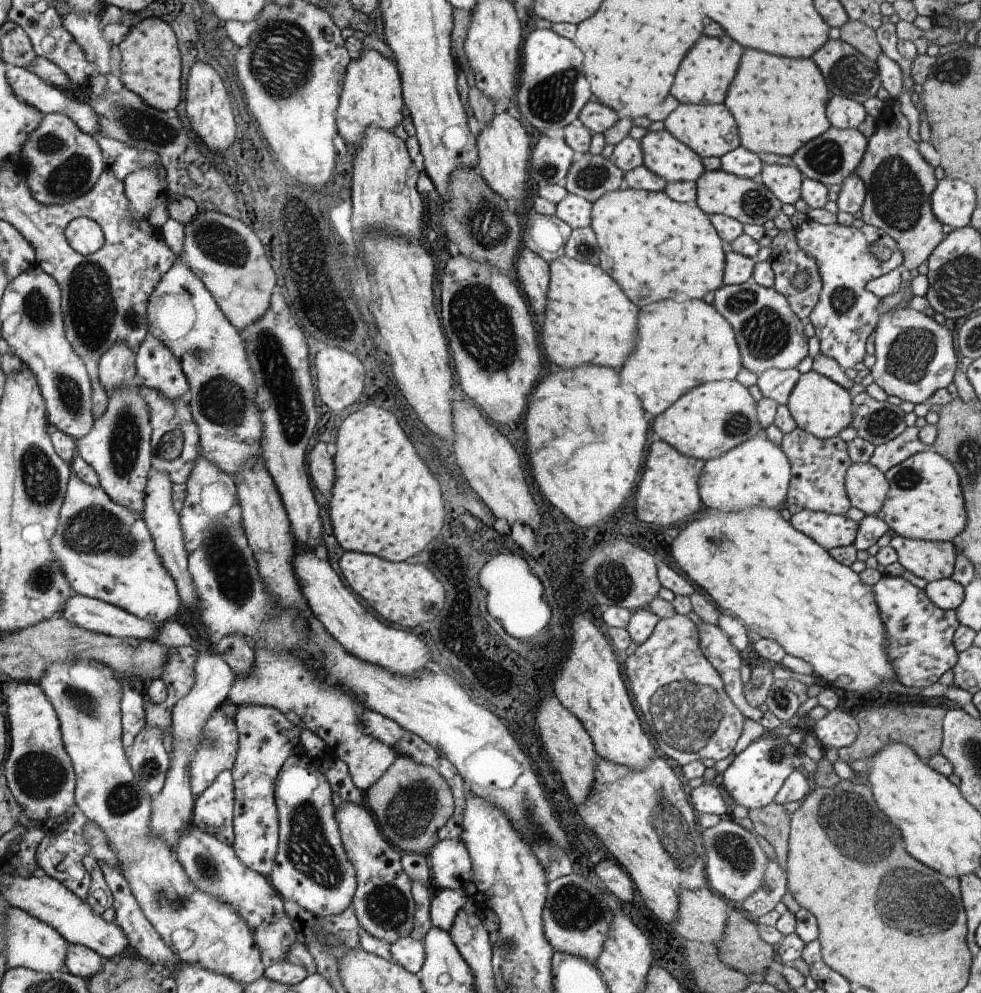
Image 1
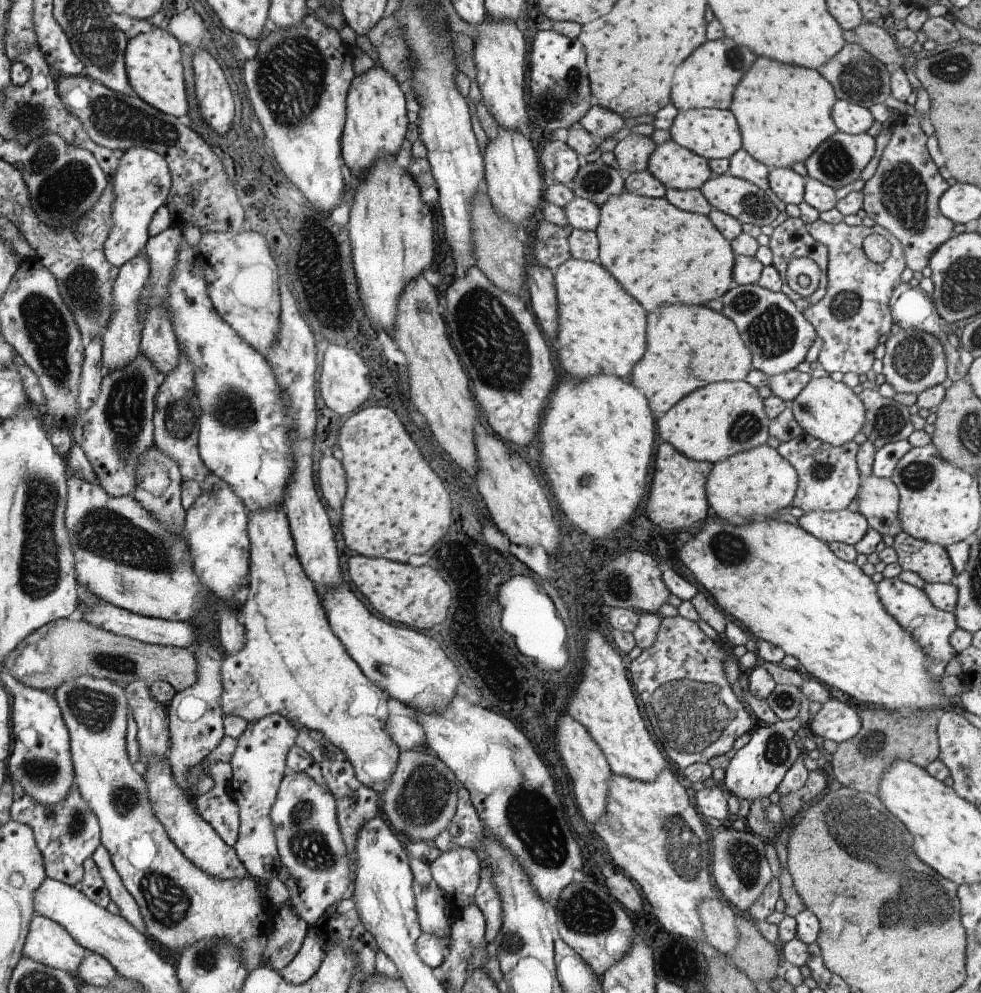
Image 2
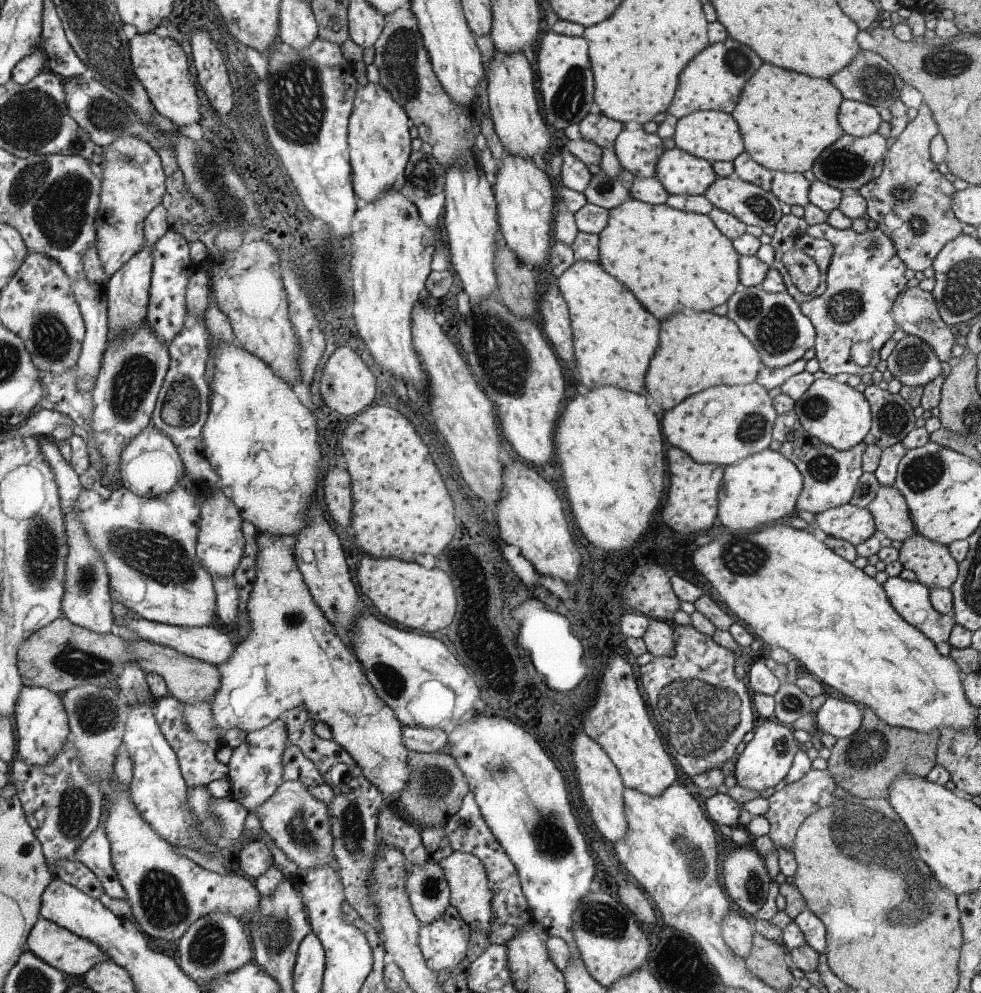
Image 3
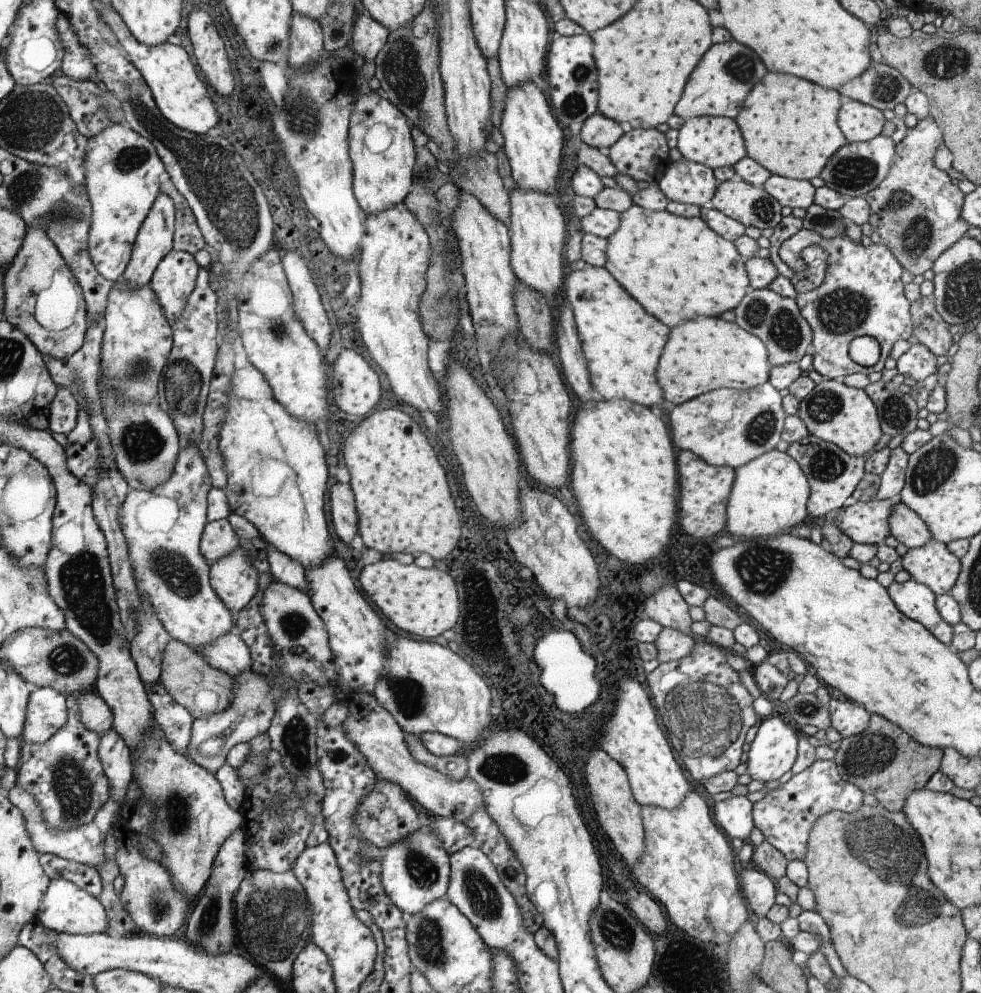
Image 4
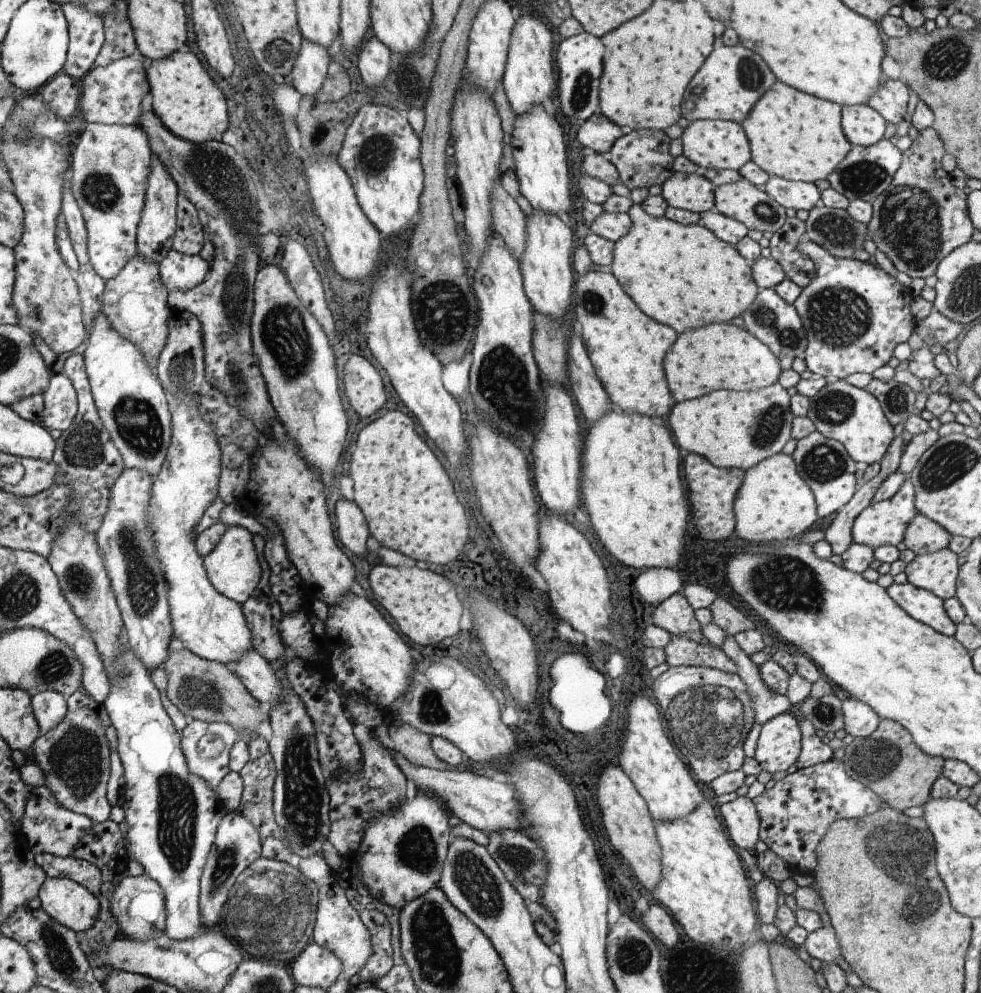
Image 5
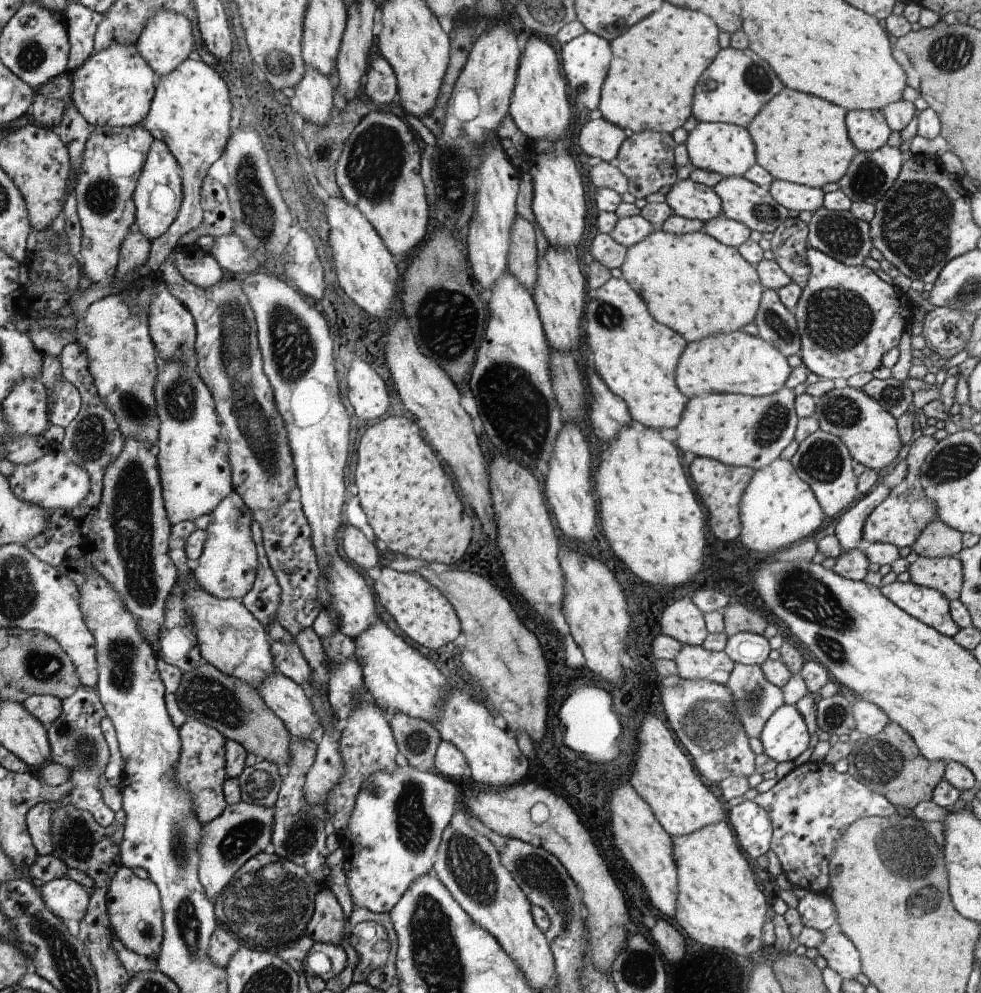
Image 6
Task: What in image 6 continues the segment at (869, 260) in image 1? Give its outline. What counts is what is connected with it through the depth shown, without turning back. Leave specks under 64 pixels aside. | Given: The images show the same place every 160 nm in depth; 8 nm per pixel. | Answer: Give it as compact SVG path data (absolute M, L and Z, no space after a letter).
M808 247L807 264L810 274L793 311L801 336L800 355L808 372L822 379L848 379L858 372L872 372L881 366L882 355L901 342L902 334L913 321L912 303L893 283L885 282L865 264L850 266L822 251Z

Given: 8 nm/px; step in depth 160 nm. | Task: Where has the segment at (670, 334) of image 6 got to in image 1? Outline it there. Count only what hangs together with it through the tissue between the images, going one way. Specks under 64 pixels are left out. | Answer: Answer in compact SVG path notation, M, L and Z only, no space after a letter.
M567 255L549 264L552 276L549 282L549 300L541 317L542 346L554 368L576 368L594 364L609 368L622 368L636 346L636 318L638 308L626 297L623 288L599 265L578 262Z

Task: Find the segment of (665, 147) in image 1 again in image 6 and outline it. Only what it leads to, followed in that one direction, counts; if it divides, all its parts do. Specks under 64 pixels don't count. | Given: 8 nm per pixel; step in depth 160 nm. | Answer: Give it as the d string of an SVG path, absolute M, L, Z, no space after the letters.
M690 177L678 179L674 185L665 194L665 201L676 215L705 223L721 213L721 200L713 187L694 182Z

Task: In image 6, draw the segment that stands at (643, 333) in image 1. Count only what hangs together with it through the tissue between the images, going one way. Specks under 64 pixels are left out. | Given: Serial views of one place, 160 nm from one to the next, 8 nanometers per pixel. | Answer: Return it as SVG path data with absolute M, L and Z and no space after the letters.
M738 330L687 343L676 365L675 381L680 392L689 399L712 393L761 397L784 388L792 369L788 359L774 345Z

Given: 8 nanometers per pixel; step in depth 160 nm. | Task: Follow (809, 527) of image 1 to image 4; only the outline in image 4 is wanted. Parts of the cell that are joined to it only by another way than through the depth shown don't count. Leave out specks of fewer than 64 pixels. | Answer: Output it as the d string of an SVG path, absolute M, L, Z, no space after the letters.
M896 495L892 499L878 498L868 501L858 501L851 506L838 509L833 523L854 543L861 545L883 544L890 535L888 517L893 512L893 506L900 502L901 497Z

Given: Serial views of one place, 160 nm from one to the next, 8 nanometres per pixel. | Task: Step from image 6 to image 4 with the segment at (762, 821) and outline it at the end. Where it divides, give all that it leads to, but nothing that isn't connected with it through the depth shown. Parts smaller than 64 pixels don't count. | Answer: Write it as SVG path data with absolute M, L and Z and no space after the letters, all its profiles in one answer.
M733 795L717 802L714 806L714 818L730 838L740 838L744 842L749 841L750 832L755 827L753 804L746 795Z

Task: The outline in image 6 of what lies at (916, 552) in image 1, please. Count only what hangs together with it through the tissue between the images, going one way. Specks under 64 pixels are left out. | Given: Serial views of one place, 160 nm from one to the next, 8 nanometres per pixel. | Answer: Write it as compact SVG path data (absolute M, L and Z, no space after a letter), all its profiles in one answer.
M919 557L909 566L911 581L940 591L949 601L960 598L963 570L954 557Z

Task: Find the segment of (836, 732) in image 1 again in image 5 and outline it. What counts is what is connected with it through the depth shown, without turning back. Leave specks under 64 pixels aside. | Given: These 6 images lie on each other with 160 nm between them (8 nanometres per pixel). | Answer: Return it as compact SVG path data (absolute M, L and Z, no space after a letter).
M854 697L841 702L844 730L854 737L870 736L879 728L881 718L864 702Z

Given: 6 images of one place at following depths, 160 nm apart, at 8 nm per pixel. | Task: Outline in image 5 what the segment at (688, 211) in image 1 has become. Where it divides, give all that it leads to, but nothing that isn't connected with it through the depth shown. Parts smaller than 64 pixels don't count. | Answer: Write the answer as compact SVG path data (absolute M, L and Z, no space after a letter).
M633 204L627 213L632 219L632 226L625 237L615 242L611 273L621 281L626 294L647 317L683 333L712 323L728 323L749 308L759 289L749 262L734 245L720 240L700 223L683 225L665 216L653 217L639 204Z

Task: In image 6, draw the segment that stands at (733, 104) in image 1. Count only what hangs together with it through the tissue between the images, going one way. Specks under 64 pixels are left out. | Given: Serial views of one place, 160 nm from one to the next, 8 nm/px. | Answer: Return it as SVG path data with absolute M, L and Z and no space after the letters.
M782 87L782 90L758 111L753 121L747 126L756 147L757 163L774 179L781 181L819 189L829 182L838 182L846 174L851 160L858 152L848 134L846 115L847 110L833 102Z

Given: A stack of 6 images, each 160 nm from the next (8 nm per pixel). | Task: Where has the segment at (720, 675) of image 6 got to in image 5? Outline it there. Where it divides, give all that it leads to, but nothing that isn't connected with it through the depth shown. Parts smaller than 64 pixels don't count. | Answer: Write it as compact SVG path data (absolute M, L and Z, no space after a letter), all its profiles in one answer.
M671 635L671 641L662 649L669 666L696 665L736 673L736 663L720 647L706 642L698 644L686 637Z

